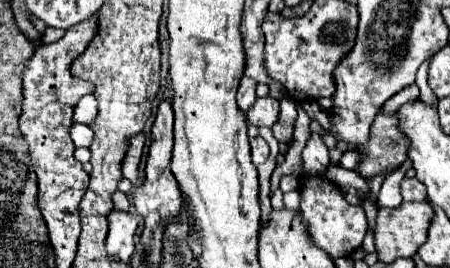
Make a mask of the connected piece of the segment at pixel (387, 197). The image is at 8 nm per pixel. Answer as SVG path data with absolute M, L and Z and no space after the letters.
M406 159L406 163L402 163L402 167L398 167L398 171L392 171L392 173L386 177L386 181L384 181L382 189L380 189L380 195L378 195L378 205L380 205L380 207L394 209L394 207L398 207L398 205L402 203L400 181L404 179L406 169L410 169L410 167L412 167L412 163L410 163L410 159Z

